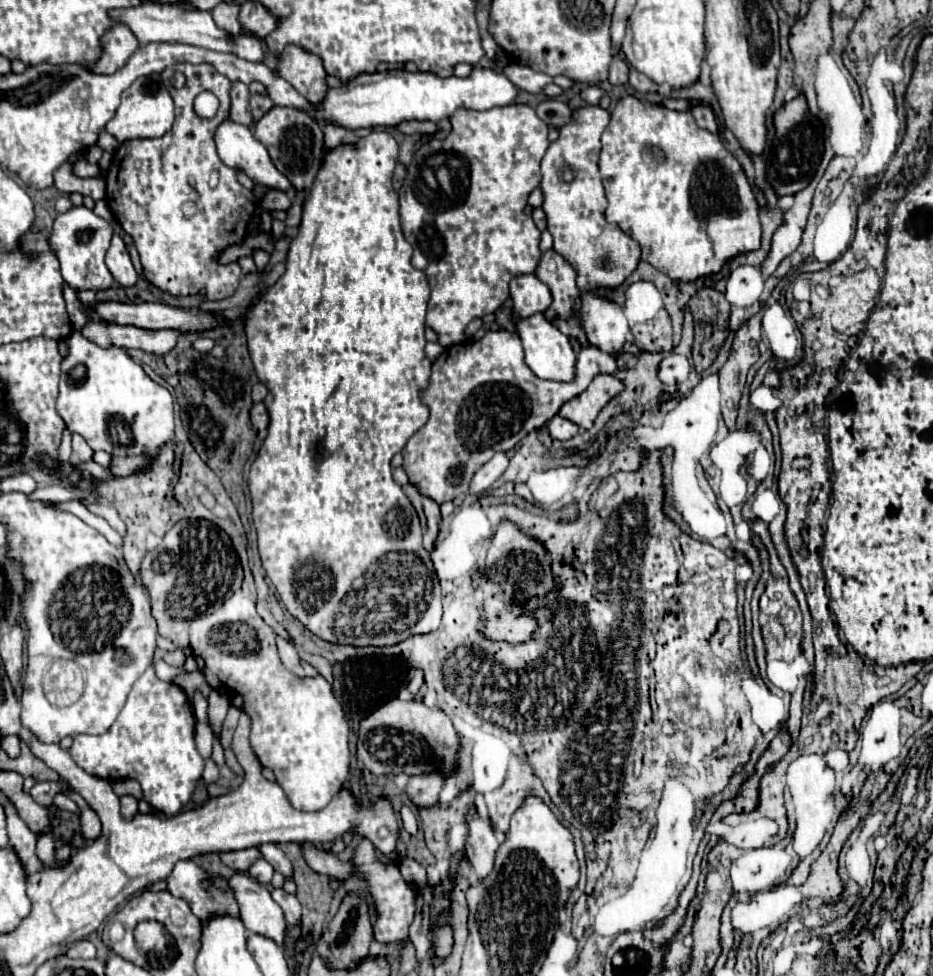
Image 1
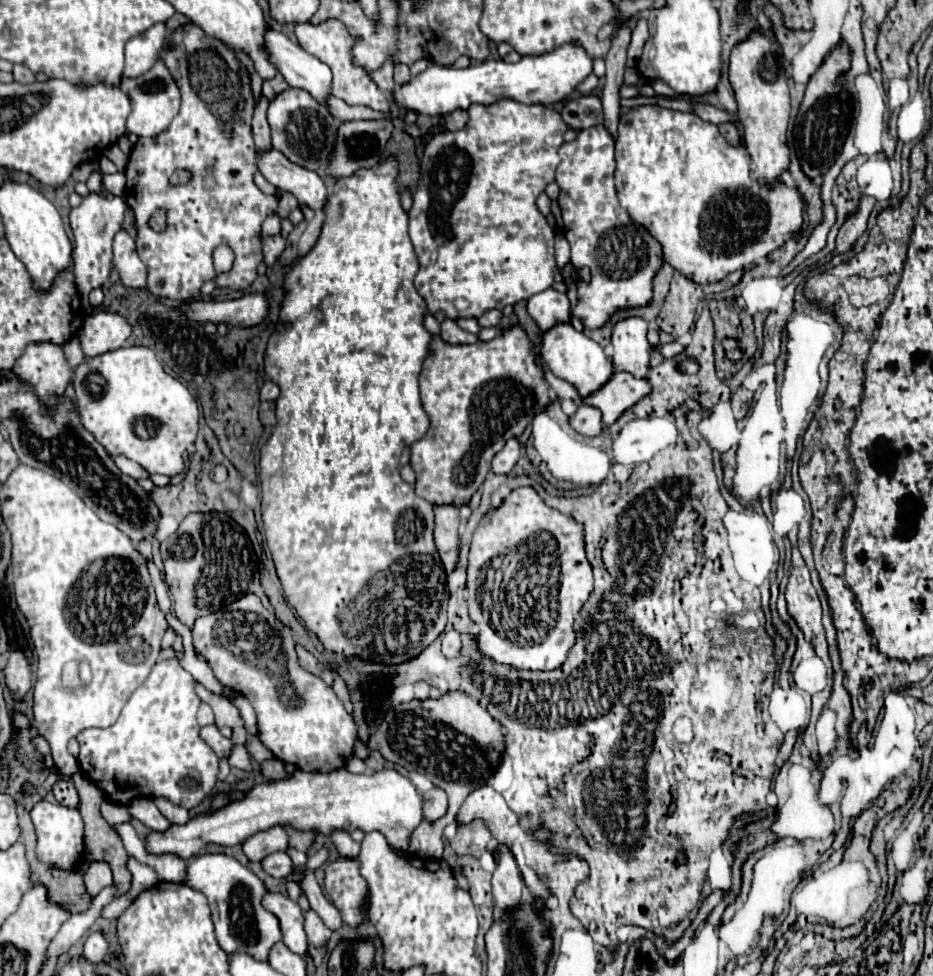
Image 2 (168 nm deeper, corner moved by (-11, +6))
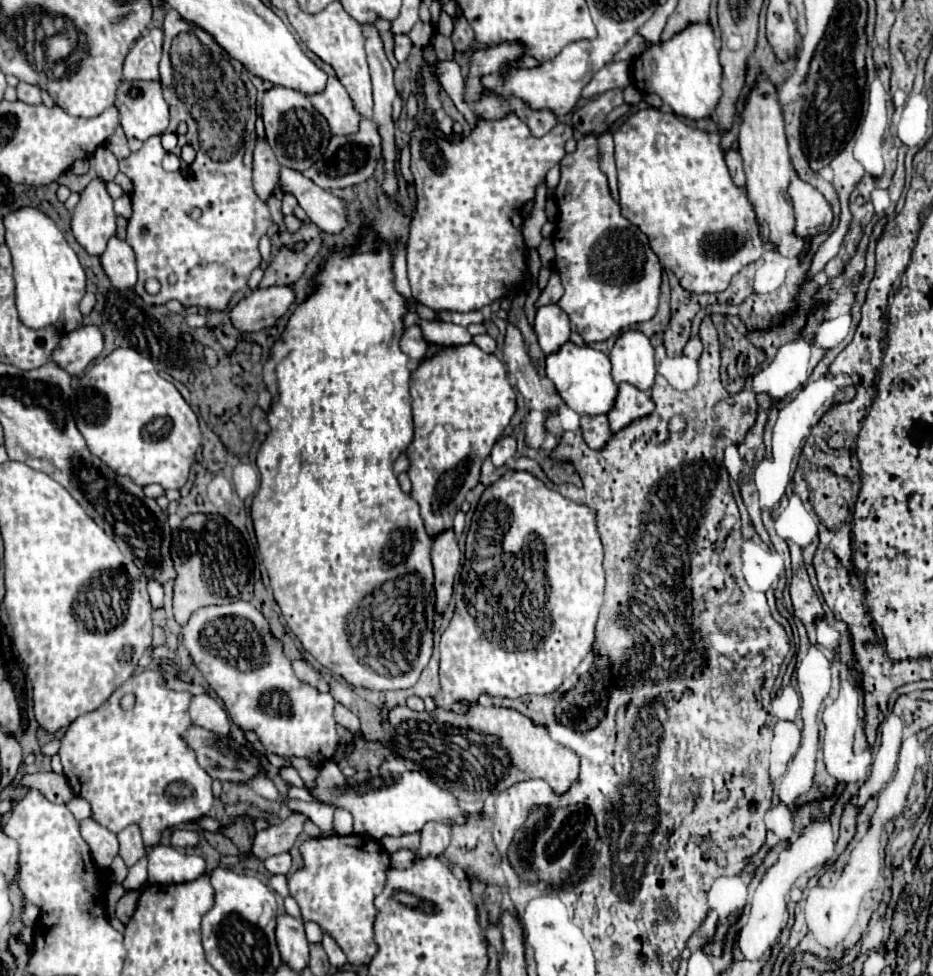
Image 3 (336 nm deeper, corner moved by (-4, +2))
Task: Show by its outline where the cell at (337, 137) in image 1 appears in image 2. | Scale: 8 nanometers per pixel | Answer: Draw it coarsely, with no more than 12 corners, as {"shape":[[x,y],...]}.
{"shape":[[341,20],[299,22],[303,50],[333,70],[333,96],[377,112],[387,96],[351,50],[359,38]]}

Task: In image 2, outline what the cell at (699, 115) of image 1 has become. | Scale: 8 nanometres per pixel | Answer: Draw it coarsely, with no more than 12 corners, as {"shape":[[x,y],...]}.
{"shape":[[719,124],[721,134],[731,146],[741,146],[733,124]]}

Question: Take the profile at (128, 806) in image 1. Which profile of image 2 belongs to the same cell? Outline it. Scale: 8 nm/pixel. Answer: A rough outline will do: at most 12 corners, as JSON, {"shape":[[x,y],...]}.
{"shape":[[151,798],[129,804],[133,818],[157,832],[171,828]]}

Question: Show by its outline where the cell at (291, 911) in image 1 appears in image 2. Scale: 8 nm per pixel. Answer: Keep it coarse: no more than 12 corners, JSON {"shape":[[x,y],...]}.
{"shape":[[305,912],[305,932],[309,944],[323,948],[331,930],[315,916]]}

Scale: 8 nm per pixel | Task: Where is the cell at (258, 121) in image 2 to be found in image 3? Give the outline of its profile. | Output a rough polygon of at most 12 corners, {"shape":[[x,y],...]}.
{"shape":[[264,138],[254,148],[254,190],[266,200],[278,188],[280,164]]}

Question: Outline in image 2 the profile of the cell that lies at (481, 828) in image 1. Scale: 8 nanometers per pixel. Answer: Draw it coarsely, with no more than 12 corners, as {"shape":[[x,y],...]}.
{"shape":[[497,852],[493,900],[517,908],[523,880],[511,852]]}

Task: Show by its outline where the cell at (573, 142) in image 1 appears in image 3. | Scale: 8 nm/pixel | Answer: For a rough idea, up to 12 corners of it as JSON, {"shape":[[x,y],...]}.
{"shape":[[596,136],[560,160],[558,306],[588,344],[658,308],[658,256],[620,216]]}

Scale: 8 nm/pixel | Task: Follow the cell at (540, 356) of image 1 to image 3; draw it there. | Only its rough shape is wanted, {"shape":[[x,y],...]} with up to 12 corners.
{"shape":[[566,342],[546,376],[578,414],[608,414],[616,398],[610,360]]}

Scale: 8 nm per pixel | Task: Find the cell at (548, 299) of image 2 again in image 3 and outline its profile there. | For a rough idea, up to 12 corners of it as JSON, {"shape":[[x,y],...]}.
{"shape":[[558,304],[536,310],[534,332],[544,354],[570,338]]}

